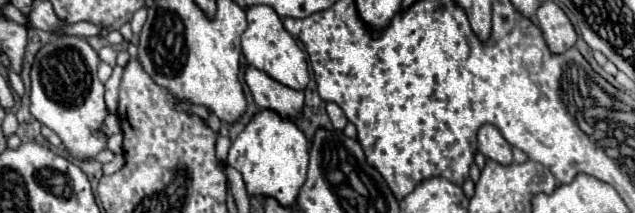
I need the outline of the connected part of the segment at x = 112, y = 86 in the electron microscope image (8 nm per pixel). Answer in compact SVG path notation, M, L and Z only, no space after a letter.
M114 67L112 77L106 81L106 95L118 95L118 85L122 77L122 67Z

